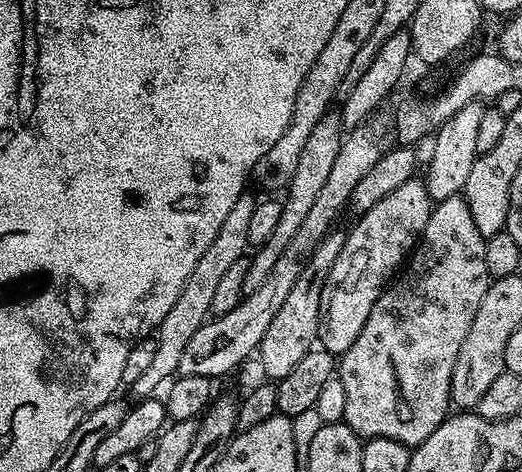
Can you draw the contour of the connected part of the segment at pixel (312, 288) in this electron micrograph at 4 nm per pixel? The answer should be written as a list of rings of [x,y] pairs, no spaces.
[[[332,229],[322,237],[322,241],[314,249],[310,261],[306,261],[306,269],[302,269],[302,273],[298,273],[298,281],[294,281],[294,289],[290,289],[286,301],[282,301],[282,309],[278,309],[274,321],[270,321],[270,329],[266,329],[266,337],[262,337],[258,348],[260,367],[269,375],[265,375],[269,380],[279,381],[282,377],[286,377],[286,373],[290,373],[290,369],[294,369],[294,365],[298,365],[298,361],[302,361],[302,357],[306,357],[306,353],[317,346],[316,334],[318,333],[319,301],[322,298],[322,289],[326,284],[326,277],[330,274],[330,268],[342,250],[344,239],[345,232],[338,231],[338,229]]]

